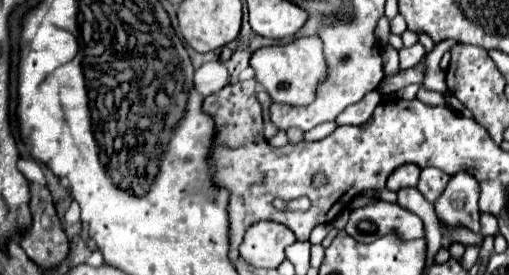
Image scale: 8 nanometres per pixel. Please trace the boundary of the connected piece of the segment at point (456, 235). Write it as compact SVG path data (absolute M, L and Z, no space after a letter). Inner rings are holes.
M460 228L460 230L444 230L444 238L446 238L446 244L448 242L462 242L466 246L470 246L470 244L482 246L482 242L484 242L484 238L480 234L472 234L472 232L464 230L464 228Z

